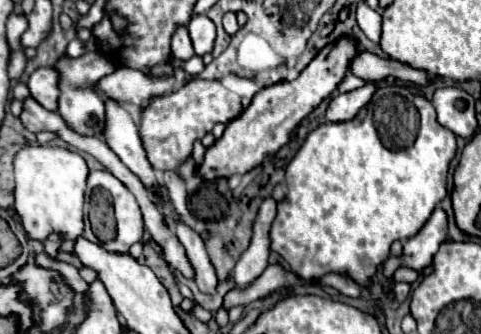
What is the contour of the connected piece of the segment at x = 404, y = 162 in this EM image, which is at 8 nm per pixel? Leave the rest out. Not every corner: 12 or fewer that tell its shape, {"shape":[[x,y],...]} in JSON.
{"shape":[[401,85],[287,165],[271,251],[369,287],[447,195],[455,135]]}

